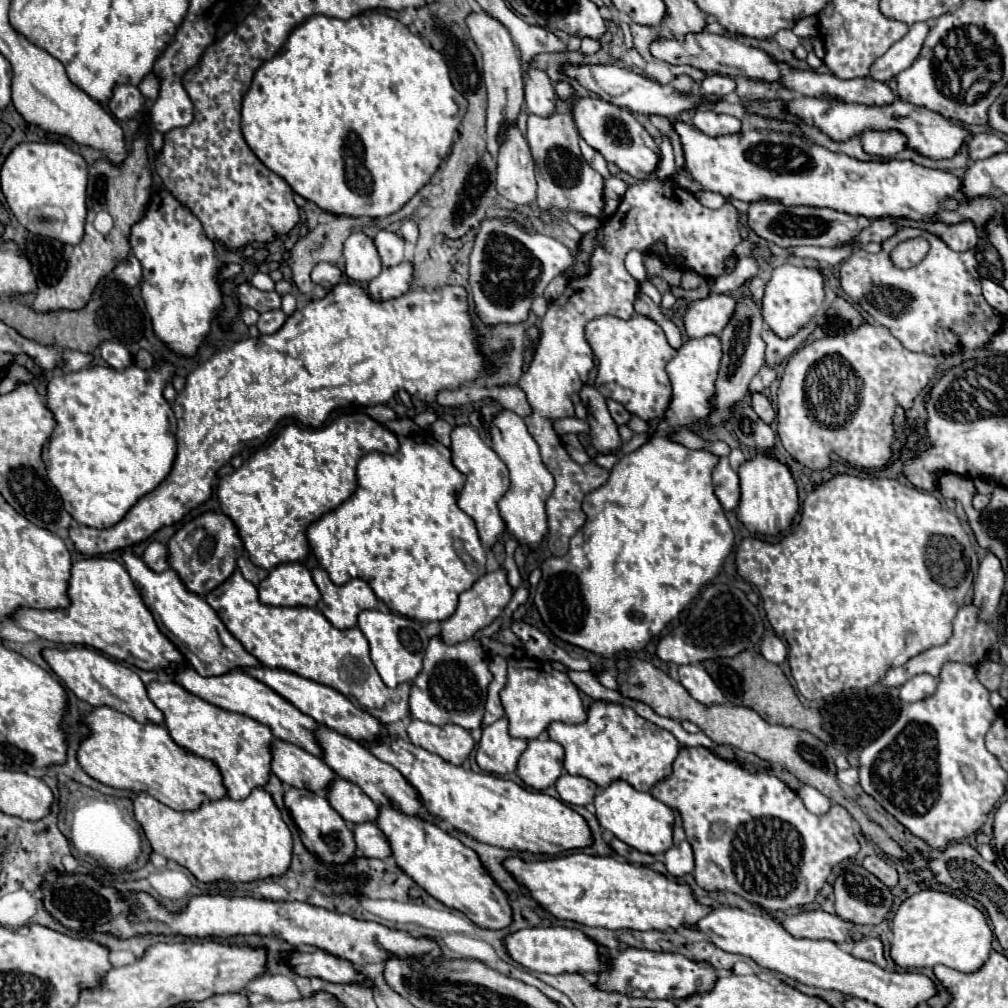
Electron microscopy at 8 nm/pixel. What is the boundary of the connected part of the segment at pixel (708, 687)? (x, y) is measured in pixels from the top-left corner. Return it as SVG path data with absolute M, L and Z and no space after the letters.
M680 666L680 684L696 698L700 704L724 704L726 698L722 690L714 684L708 672L702 666Z

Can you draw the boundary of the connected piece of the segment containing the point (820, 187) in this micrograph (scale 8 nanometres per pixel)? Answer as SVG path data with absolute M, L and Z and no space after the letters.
M674 120L672 122L674 132L680 136L682 150L684 150L684 170L690 174L694 182L698 182L704 190L718 192L726 198L736 198L736 200L746 200L746 202L760 202L760 200L770 200L770 202L780 202L786 206L826 206L838 212L846 212L852 216L866 216L870 220L878 218L912 218L912 220L940 220L946 224L954 224L960 220L972 220L976 228L980 226L994 214L994 210L1000 210L1004 214L1006 206L1000 204L994 198L974 198L968 200L960 192L960 178L952 176L950 172L944 170L932 170L918 166L910 160L856 160L846 154L830 152L824 146L818 146L812 140L806 140L802 136L794 134L782 134L782 132L764 132L764 130L742 130L738 134L728 134L728 136L718 136L710 138L704 132L696 130L694 126L686 124L684 120Z

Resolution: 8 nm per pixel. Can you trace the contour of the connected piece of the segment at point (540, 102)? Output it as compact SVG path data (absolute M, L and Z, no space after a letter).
M530 68L524 76L524 96L526 106L532 114L548 116L554 112L554 88L550 84L550 78L540 68Z

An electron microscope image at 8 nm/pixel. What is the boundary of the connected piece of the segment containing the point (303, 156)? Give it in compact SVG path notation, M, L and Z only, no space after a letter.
M364 12L350 20L312 16L308 18L308 22L302 22L298 28L292 30L286 44L278 50L278 54L272 60L264 62L256 70L252 86L242 100L242 134L252 152L258 156L258 160L266 164L266 168L270 168L274 174L282 176L282 180L286 180L290 188L302 198L314 202L316 206L332 214L346 214L354 218L356 216L382 218L398 212L422 186L426 186L430 178L436 174L440 162L448 156L454 142L454 134L462 122L460 108L454 100L456 94L458 92L450 82L450 74L446 62L442 60L442 54L436 52L432 46L426 46L420 36L412 34L398 20L386 14L370 14L370 12Z

